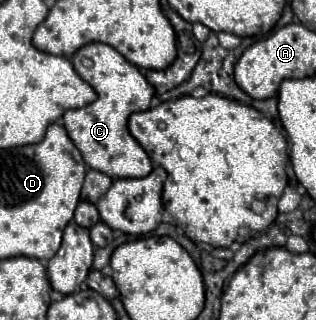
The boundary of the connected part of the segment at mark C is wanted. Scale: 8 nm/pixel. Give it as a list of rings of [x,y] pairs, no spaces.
[[[92,42],[82,46],[72,56],[74,70],[78,76],[88,82],[98,98],[78,110],[66,110],[62,120],[64,128],[74,142],[74,146],[80,150],[84,162],[98,172],[104,172],[112,178],[144,178],[152,172],[152,160],[144,152],[144,148],[132,138],[128,132],[128,116],[132,112],[148,110],[150,100],[154,96],[152,86],[148,86],[148,80],[140,74],[136,66],[132,66],[122,54],[118,54],[112,46]]]

